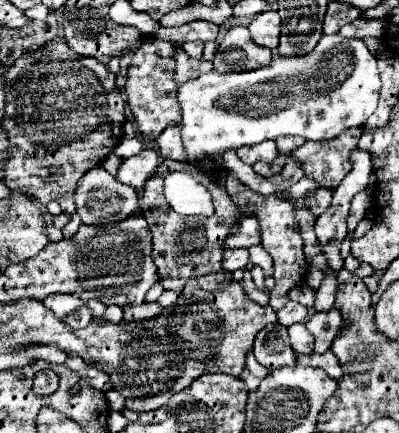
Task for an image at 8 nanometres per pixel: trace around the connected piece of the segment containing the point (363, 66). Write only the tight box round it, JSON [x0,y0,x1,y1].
[178,35,380,167]

